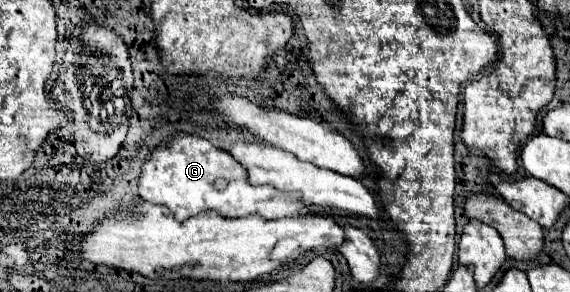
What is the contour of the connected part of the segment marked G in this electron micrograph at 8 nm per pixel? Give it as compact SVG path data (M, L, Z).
M174 131L166 141L160 141L156 147L150 149L138 177L138 195L144 201L166 205L178 221L184 221L204 211L214 211L226 219L236 219L244 215L278 219L310 213L310 209L302 205L296 195L278 193L268 185L250 185L246 181L244 167L236 163L230 153L186 131Z

